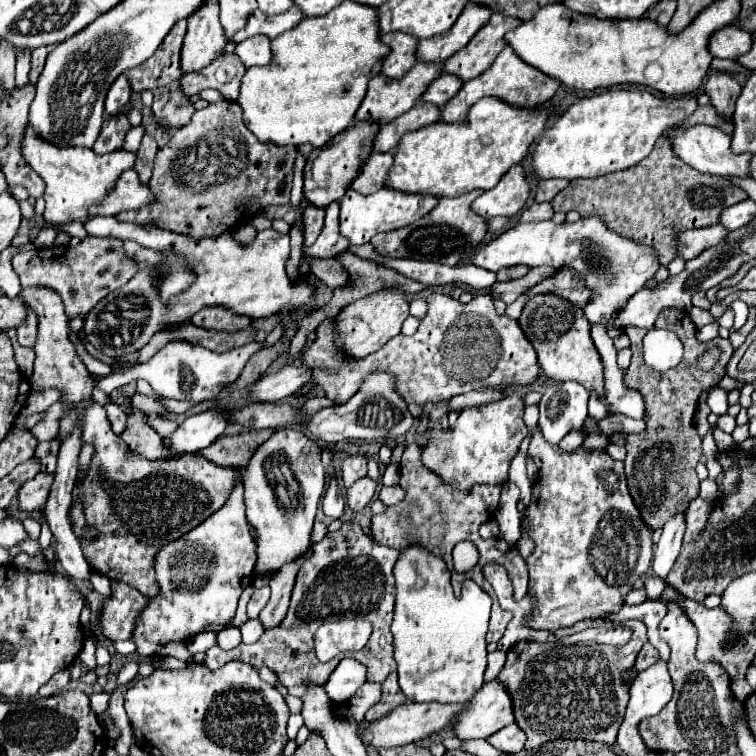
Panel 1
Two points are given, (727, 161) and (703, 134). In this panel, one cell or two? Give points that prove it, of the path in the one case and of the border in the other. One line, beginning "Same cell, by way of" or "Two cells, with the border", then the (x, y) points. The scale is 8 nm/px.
Same cell, by way of (710, 151)

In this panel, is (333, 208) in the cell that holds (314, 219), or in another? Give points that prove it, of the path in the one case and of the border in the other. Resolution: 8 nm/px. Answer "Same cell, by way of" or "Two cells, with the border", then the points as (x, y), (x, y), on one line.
Two cells, with the border (307, 248), (310, 248), (316, 242), (316, 239), (320, 236), (320, 233), (324, 228), (326, 214), (325, 208)

